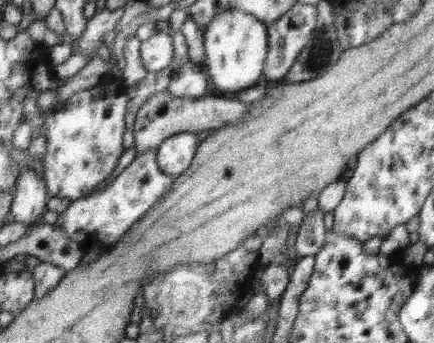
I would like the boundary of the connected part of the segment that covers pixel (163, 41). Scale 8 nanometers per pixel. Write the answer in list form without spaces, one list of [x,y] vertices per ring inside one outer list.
[[[158,32],[140,43],[139,57],[141,65],[149,71],[162,73],[174,64],[173,43],[171,35]]]

